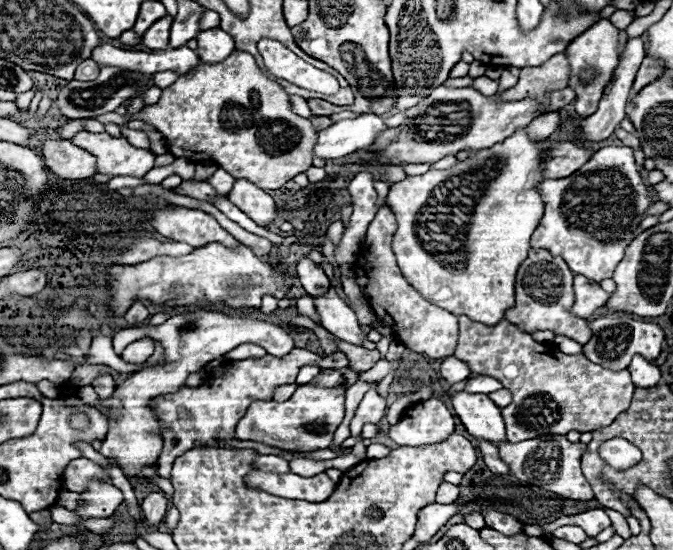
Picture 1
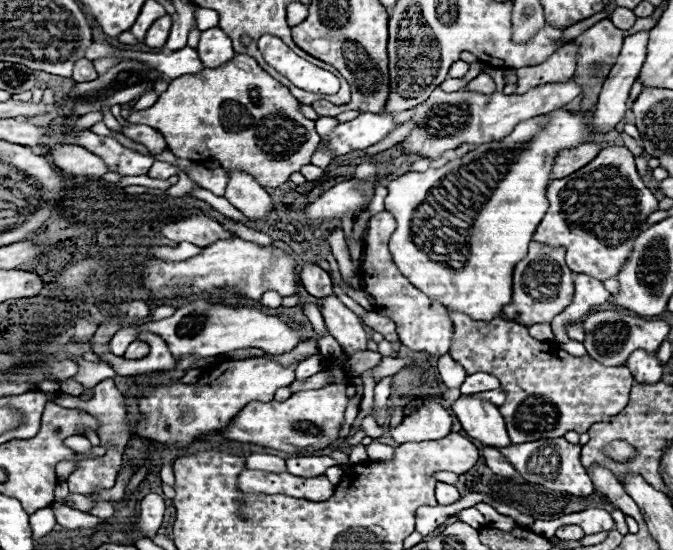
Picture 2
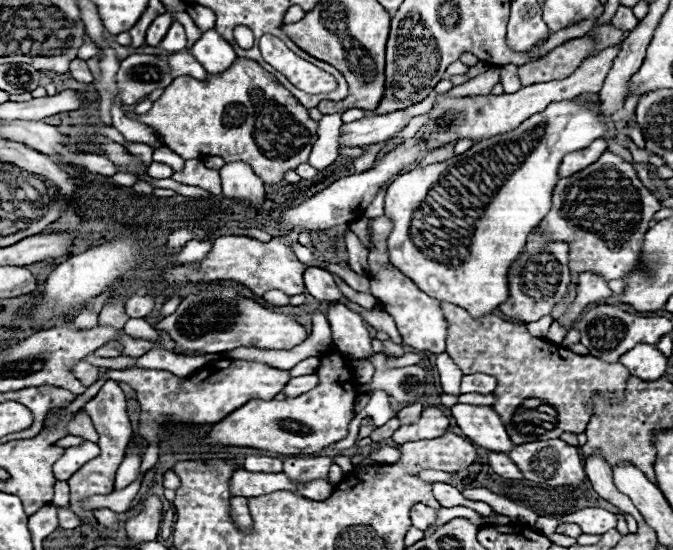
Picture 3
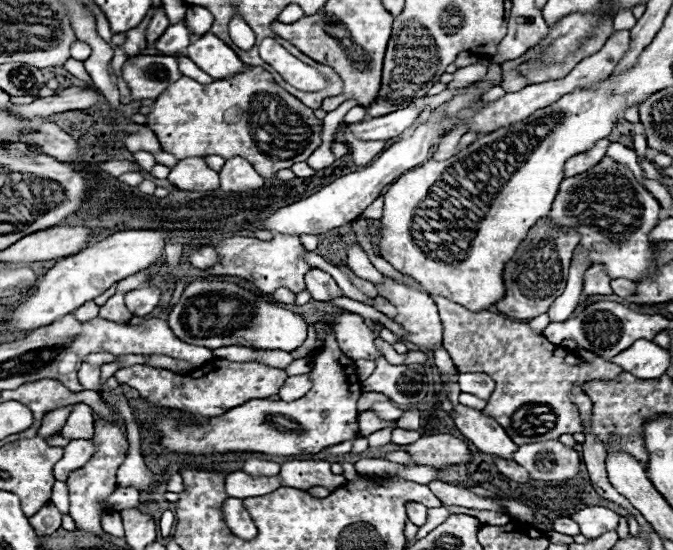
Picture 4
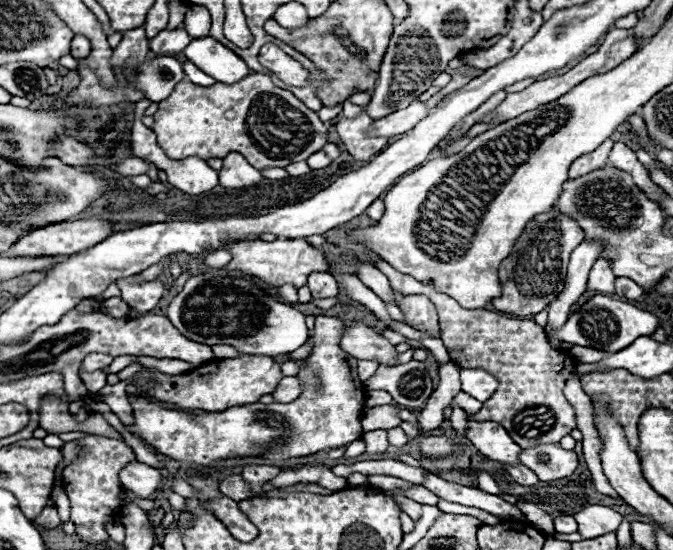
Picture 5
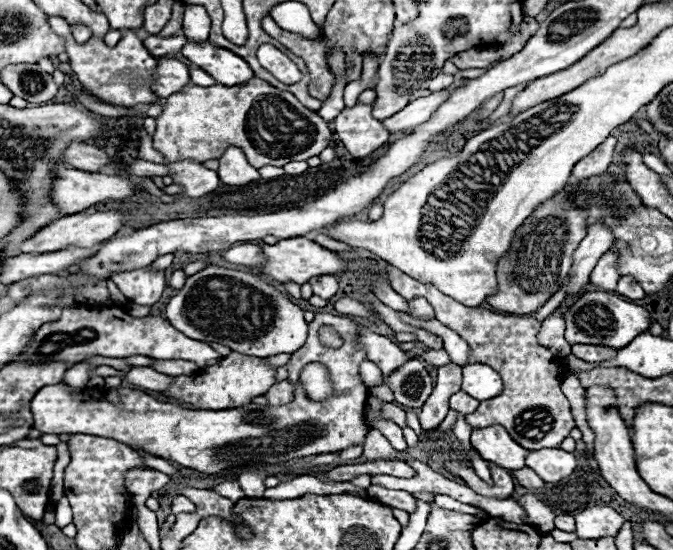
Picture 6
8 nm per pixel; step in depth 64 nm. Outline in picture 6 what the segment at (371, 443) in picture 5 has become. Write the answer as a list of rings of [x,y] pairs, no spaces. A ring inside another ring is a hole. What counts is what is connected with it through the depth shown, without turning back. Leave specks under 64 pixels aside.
[[[370,430],[366,436],[366,444],[363,446],[363,454],[360,458],[364,458],[362,462],[372,462],[372,460],[402,460],[402,455],[394,449],[378,430]]]

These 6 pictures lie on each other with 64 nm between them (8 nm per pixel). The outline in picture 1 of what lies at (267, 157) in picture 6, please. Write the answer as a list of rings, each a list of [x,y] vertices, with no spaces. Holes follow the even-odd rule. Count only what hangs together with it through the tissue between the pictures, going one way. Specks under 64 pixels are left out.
[[[238,50],[232,56],[228,56],[224,62],[200,64],[196,70],[188,72],[186,76],[180,76],[172,86],[162,90],[162,96],[154,106],[146,106],[132,117],[109,112],[91,119],[103,124],[113,122],[117,125],[123,125],[130,120],[142,120],[164,134],[168,150],[176,158],[182,156],[192,162],[214,160],[234,178],[252,180],[258,188],[264,190],[282,188],[296,174],[306,172],[312,166],[314,140],[318,138],[312,122],[292,112],[290,96],[286,94],[286,90],[274,80],[270,80],[266,74],[262,74],[262,70],[256,66],[256,60],[248,52],[238,52]],[[76,119],[58,128],[57,133],[63,139],[71,139],[80,130],[83,130],[83,119]]]

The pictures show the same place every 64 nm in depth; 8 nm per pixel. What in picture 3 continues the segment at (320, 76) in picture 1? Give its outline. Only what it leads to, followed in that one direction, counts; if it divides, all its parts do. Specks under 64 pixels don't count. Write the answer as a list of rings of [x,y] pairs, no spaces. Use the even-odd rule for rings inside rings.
[[[262,36],[260,38],[260,54],[262,58],[276,68],[280,74],[284,74],[296,88],[308,92],[308,94],[320,94],[330,92],[334,88],[332,82],[334,76],[316,68],[314,64],[302,60],[292,50],[284,46],[280,38],[274,36]]]

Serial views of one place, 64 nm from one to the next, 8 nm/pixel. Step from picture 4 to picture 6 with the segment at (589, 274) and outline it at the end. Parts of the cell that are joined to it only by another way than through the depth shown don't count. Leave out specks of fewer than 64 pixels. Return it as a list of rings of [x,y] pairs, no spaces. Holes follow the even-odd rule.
[[[608,250],[608,252],[598,260],[598,264],[594,266],[594,270],[592,270],[592,274],[590,274],[590,282],[592,282],[594,286],[598,286],[600,290],[608,290],[608,292],[616,290],[616,284],[618,284],[620,276],[622,276],[622,274],[618,272],[618,260],[620,260],[618,252],[616,252],[616,250]]]

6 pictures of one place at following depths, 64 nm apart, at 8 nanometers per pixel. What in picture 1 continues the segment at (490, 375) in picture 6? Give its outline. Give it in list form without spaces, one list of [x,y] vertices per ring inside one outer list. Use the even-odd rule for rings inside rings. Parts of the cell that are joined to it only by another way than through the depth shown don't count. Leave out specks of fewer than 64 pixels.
[[[480,374],[480,376],[474,376],[474,378],[470,378],[468,382],[466,382],[466,392],[486,392],[486,394],[490,394],[490,392],[496,392],[496,390],[500,390],[502,388],[502,384],[496,380],[496,378],[492,378],[492,376],[484,376],[484,374]]]

